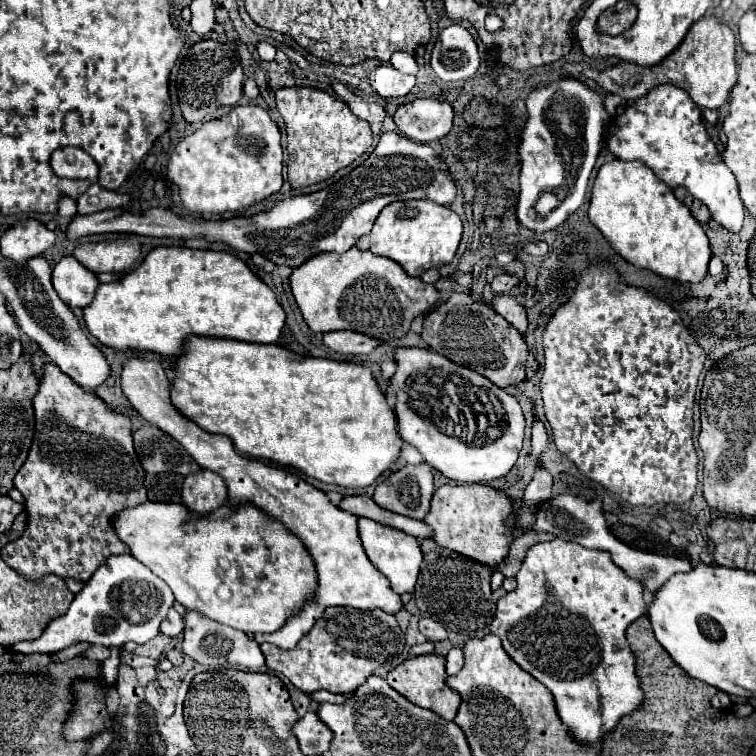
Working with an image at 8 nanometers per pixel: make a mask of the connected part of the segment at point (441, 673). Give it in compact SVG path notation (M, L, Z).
M424 654L424 656L412 656L406 658L402 664L398 664L392 672L388 672L386 682L404 698L408 698L412 704L420 706L420 708L428 708L434 710L438 716L446 718L446 720L454 720L456 710L460 706L460 694L454 692L452 688L446 686L444 678L446 678L446 670L444 670L444 656L438 654Z

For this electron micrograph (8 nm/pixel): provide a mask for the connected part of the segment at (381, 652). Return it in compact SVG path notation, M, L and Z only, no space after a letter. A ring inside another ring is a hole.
M326 608L324 616L314 628L296 644L292 650L280 650L274 644L262 644L266 666L274 672L284 674L298 690L312 694L328 690L332 694L354 692L376 668L384 666L392 658L406 658L404 632L396 624L396 618L382 612L370 610L360 612L356 608Z

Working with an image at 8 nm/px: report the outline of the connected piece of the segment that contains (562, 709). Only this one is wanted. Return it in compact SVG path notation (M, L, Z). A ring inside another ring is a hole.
M560 538L528 550L516 580L518 588L498 600L490 630L502 638L502 646L510 658L554 694L558 716L570 728L570 734L576 736L578 742L592 744L642 702L640 680L634 674L634 658L624 632L646 612L642 600L644 588L638 586L640 582L628 578L610 560L608 552L590 550Z

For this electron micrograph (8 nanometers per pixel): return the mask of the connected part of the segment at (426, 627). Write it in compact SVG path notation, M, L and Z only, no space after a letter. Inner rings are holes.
M420 618L420 632L432 640L432 642L442 642L446 640L446 630L442 624L438 624L436 620L432 618Z

